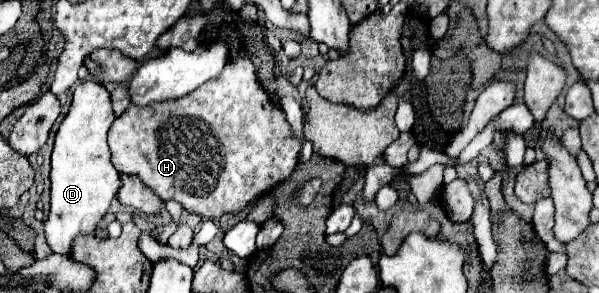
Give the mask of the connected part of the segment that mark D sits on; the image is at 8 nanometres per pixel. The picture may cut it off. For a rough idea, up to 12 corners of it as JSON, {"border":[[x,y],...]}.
{"border":[[76,86],[52,150],[44,232],[56,254],[96,234],[122,186],[110,92]]}

